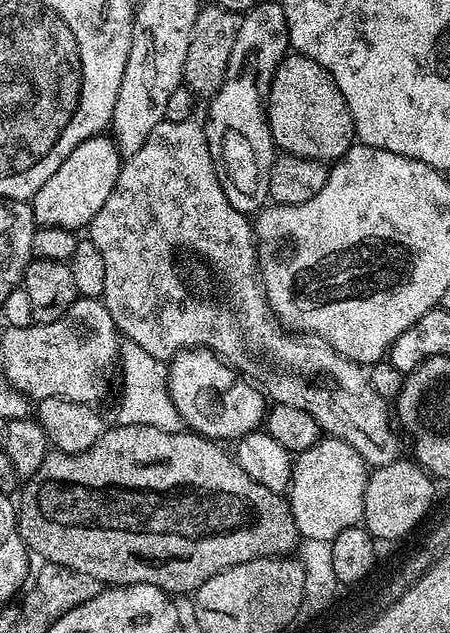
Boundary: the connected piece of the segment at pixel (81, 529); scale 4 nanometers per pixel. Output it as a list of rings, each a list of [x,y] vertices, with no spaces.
[[[115,424],[114,429],[107,428],[100,439],[83,453],[47,452],[44,463],[40,463],[40,471],[32,475],[21,486],[20,496],[16,501],[18,515],[18,534],[22,536],[27,550],[31,554],[42,556],[43,562],[60,563],[60,567],[72,567],[72,571],[80,571],[80,575],[92,575],[92,579],[101,581],[106,587],[124,585],[151,585],[167,595],[174,593],[193,594],[212,575],[224,571],[228,567],[236,567],[240,563],[248,563],[265,557],[285,557],[293,554],[300,542],[300,534],[294,516],[290,510],[289,500],[281,493],[273,493],[268,487],[256,483],[245,473],[237,460],[225,453],[219,442],[199,437],[193,431],[164,431],[160,427],[144,427],[143,425]]]

